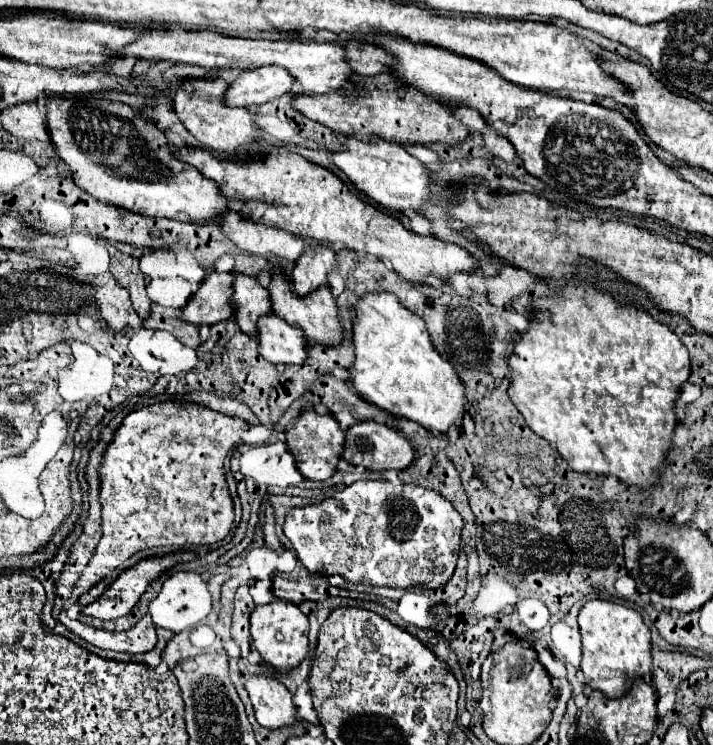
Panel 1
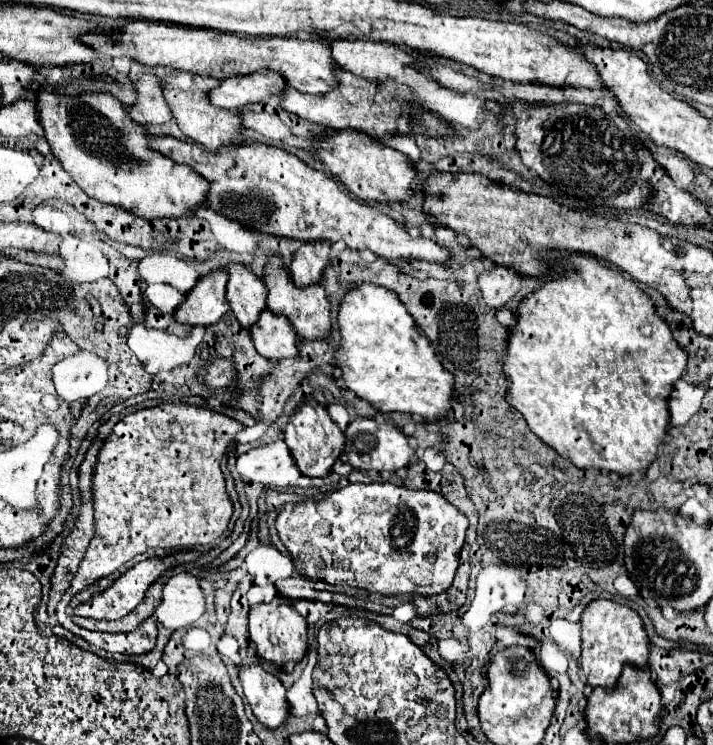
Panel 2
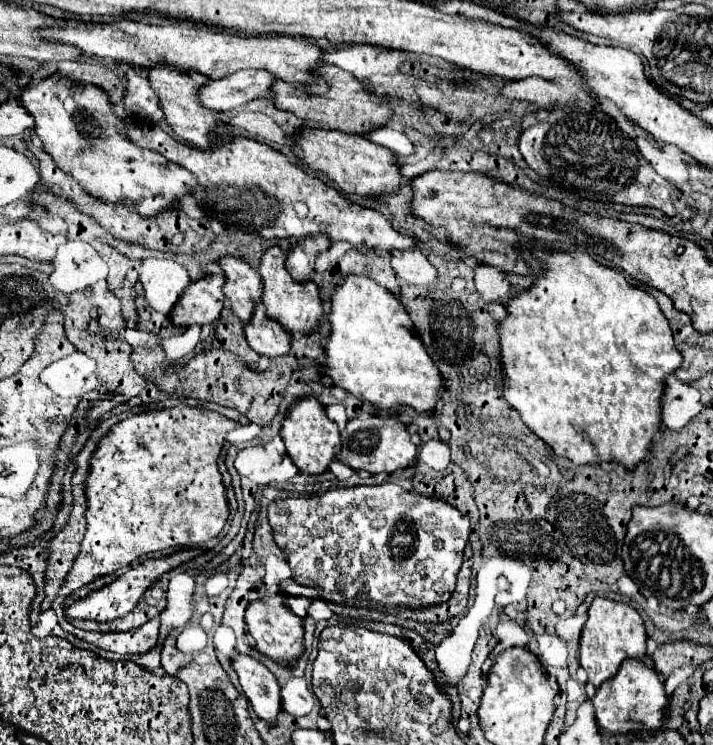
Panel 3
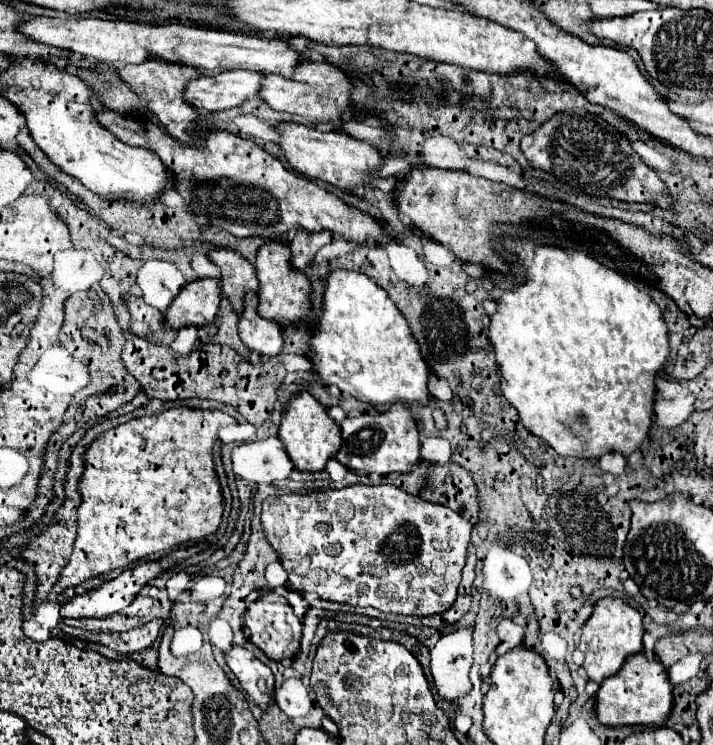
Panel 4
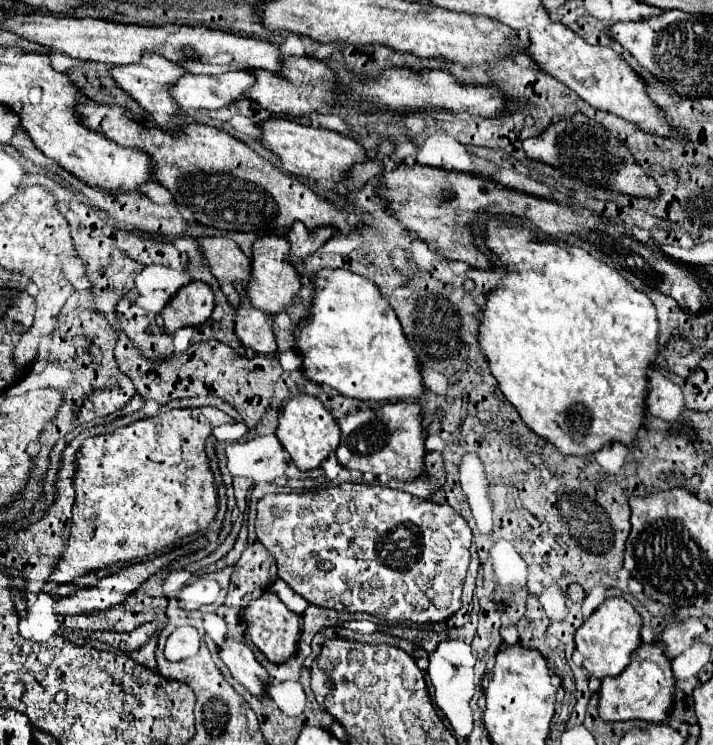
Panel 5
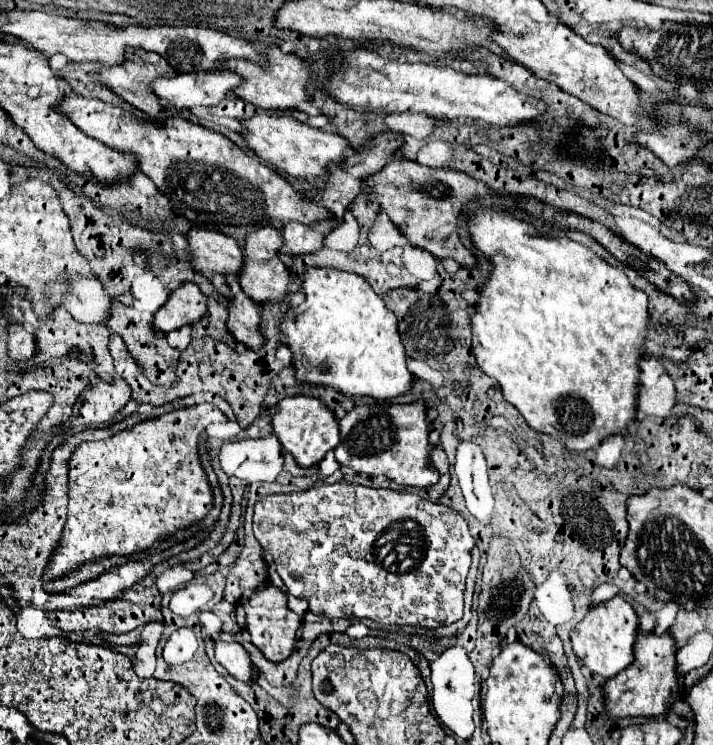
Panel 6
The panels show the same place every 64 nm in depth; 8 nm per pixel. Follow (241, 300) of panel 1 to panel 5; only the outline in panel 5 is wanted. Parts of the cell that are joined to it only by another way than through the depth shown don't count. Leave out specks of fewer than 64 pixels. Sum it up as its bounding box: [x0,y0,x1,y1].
[196,236,250,306]

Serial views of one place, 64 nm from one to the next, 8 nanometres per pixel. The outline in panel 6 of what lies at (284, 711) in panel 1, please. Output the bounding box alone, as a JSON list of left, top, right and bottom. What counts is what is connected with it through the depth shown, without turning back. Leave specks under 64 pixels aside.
[214,632,252,682]

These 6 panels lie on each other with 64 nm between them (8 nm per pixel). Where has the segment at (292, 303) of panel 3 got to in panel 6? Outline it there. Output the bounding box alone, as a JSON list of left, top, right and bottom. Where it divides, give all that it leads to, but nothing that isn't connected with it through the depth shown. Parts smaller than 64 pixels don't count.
[238,226,290,302]

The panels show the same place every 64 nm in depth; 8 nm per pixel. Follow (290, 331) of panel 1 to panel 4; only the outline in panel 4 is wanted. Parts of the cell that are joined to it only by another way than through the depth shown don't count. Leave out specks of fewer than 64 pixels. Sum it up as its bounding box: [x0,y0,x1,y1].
[238,292,282,356]

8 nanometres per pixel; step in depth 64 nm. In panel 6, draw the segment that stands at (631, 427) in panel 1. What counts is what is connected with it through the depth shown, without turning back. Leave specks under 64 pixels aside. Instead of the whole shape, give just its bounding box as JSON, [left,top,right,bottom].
[466,210,650,452]

